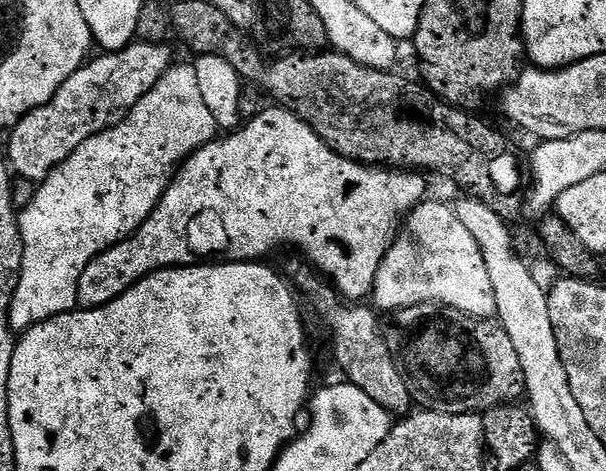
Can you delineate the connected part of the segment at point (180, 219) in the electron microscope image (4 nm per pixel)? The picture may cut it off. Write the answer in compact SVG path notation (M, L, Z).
M267 107L262 112L255 112L250 122L243 124L237 131L231 132L221 141L215 139L207 145L201 145L195 153L181 162L180 168L175 172L171 182L166 186L165 193L158 200L158 206L148 215L148 219L135 233L130 234L126 240L92 259L88 267L84 267L84 275L80 275L78 284L78 303L83 309L99 309L101 305L107 305L109 301L116 300L124 291L128 291L140 279L144 279L150 273L161 269L173 269L183 265L196 265L199 263L218 263L223 259L226 261L262 261L269 253L282 249L285 245L291 245L302 253L307 253L309 264L313 265L323 277L329 279L339 294L346 299L366 299L373 294L376 271L384 259L384 255L390 249L390 244L396 240L396 234L400 229L400 222L409 214L415 205L419 204L427 196L426 181L421 172L399 171L393 167L375 167L364 165L360 161L349 161L341 157L332 147L328 147L316 135L316 131L307 121L301 119L289 109L281 107Z

